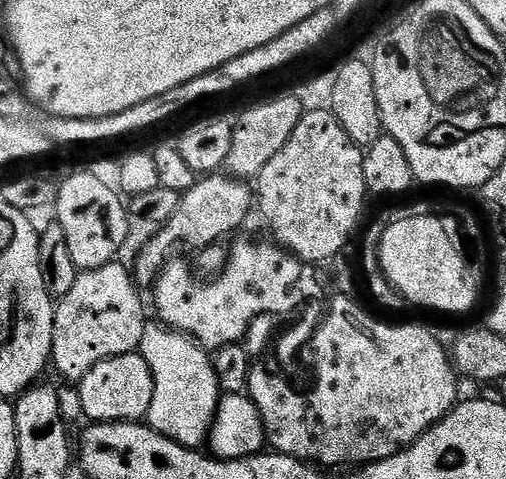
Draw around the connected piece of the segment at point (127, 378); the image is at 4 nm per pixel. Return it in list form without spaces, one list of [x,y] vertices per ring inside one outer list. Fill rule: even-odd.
[[[140,352],[127,355],[115,355],[111,359],[103,359],[103,363],[95,363],[87,375],[76,386],[77,393],[81,396],[81,409],[93,423],[102,421],[136,421],[148,418],[151,399],[155,395],[155,379],[151,375],[151,367],[147,367],[147,359],[141,357]]]

